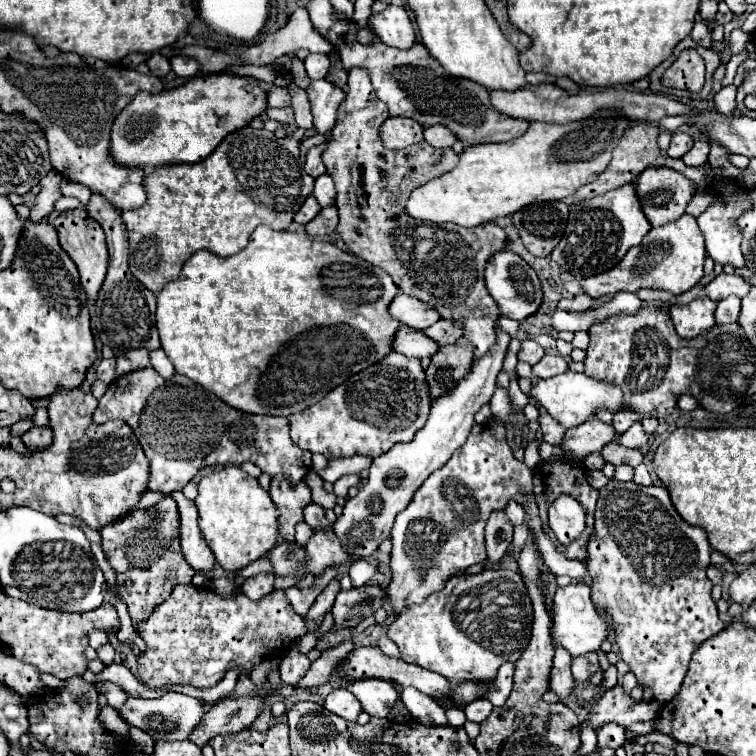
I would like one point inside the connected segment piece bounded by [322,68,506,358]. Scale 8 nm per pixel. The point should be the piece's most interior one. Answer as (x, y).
(441, 264)

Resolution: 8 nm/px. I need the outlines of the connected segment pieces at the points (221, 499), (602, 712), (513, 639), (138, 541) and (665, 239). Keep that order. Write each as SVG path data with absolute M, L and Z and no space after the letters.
M224 466L204 476L198 484L196 508L200 532L204 534L204 540L214 552L218 564L228 574L264 558L270 548L278 544L276 506L258 480L248 476L240 466Z
M616 684L612 690L604 694L600 702L592 706L588 714L588 722L592 724L592 728L598 728L600 724L606 724L606 722L614 722L628 728L634 722L654 720L658 716L658 710L660 710L660 704L656 704L656 700L636 702L624 692L622 684Z
M486 568L480 574L462 574L446 582L444 590L428 596L424 604L410 608L400 614L388 628L388 638L396 642L400 658L408 664L416 664L424 670L436 672L452 684L462 684L464 680L494 680L500 664L506 660L516 662L520 652L528 646L532 634L532 600L528 600L528 588L524 588L524 578L520 572Z
M166 496L162 502L158 502L152 508L134 510L134 512L126 514L122 520L100 528L104 554L108 558L108 564L116 572L114 594L120 600L126 602L128 614L130 614L134 624L140 624L140 622L148 620L148 614L152 614L156 610L156 606L160 606L172 594L174 586L190 584L192 576L196 574L194 568L184 560L184 556L180 552L180 540L178 540L180 538L180 528L178 528L178 524L180 524L180 514L176 512L176 502L170 496Z
M684 214L682 218L674 222L652 228L638 246L626 252L626 256L616 268L584 278L580 286L592 298L600 298L604 294L616 294L622 290L636 292L640 288L668 290L678 296L682 292L688 292L688 288L694 288L700 282L704 258L706 258L704 236L696 224L696 218L690 214Z

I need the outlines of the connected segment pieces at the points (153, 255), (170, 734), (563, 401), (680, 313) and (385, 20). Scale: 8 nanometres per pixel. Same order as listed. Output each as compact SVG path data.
M244 126L242 130L226 136L222 144L202 162L196 164L172 164L168 168L156 168L144 180L146 202L136 210L124 210L122 218L130 240L130 272L152 292L160 292L164 284L176 280L184 262L198 250L214 252L216 256L232 256L240 252L258 224L266 224L274 230L286 230L314 188L314 178L304 172L300 160L302 134L278 138L268 130L254 130Z
M168 692L158 700L144 700L144 698L128 696L124 706L118 710L124 722L160 740L186 740L190 732L196 728L196 724L202 720L204 712L206 712L206 706L200 700L184 696L184 694L176 694L176 692Z
M570 370L548 380L538 380L536 384L530 386L530 394L540 406L548 410L550 416L554 416L566 428L576 428L582 422L594 418L594 412L600 406L606 406L610 412L618 412L622 406L622 392L618 386L608 382L598 382L594 378L588 378L586 374L576 374Z
M704 296L692 300L686 306L672 306L670 318L674 322L676 332L682 338L694 338L714 326L714 310L716 310L716 302Z
M390 6L388 10L370 16L368 26L374 28L376 36L392 48L408 50L416 42L416 32L412 28L410 16L402 6Z

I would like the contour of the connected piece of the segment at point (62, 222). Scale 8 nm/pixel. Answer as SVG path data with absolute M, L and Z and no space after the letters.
M84 208L66 210L66 212L52 210L48 214L48 222L56 228L58 238L60 238L60 246L64 248L64 252L68 252L68 256L78 266L80 280L82 280L82 286L88 294L88 300L96 300L96 294L98 294L98 290L104 282L106 266L108 266L108 250L106 250L106 240L104 240L102 226L96 220L92 220Z

